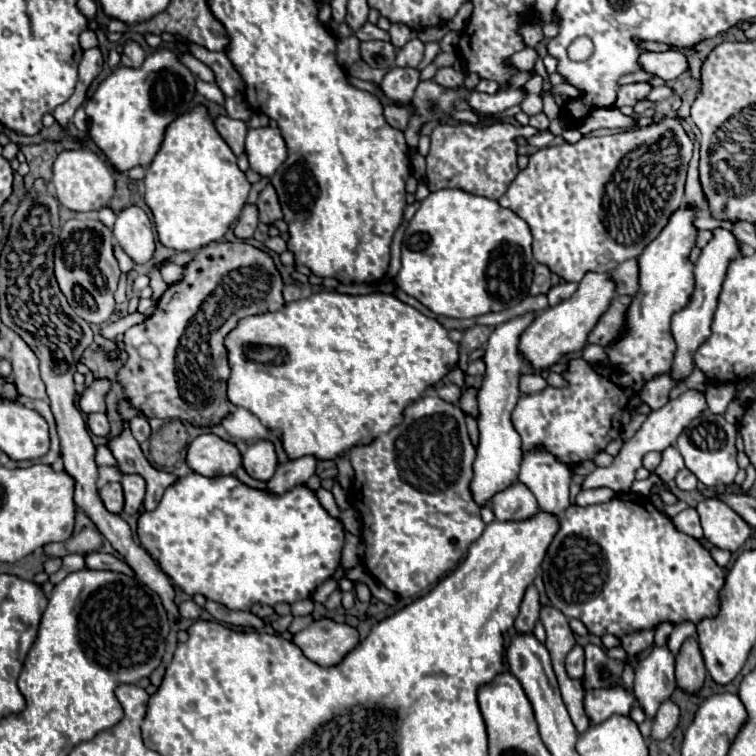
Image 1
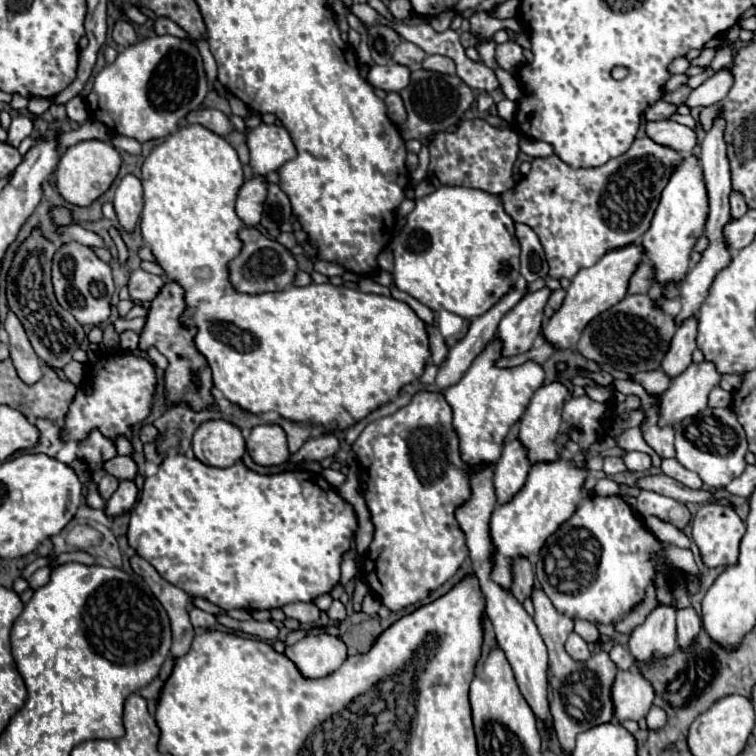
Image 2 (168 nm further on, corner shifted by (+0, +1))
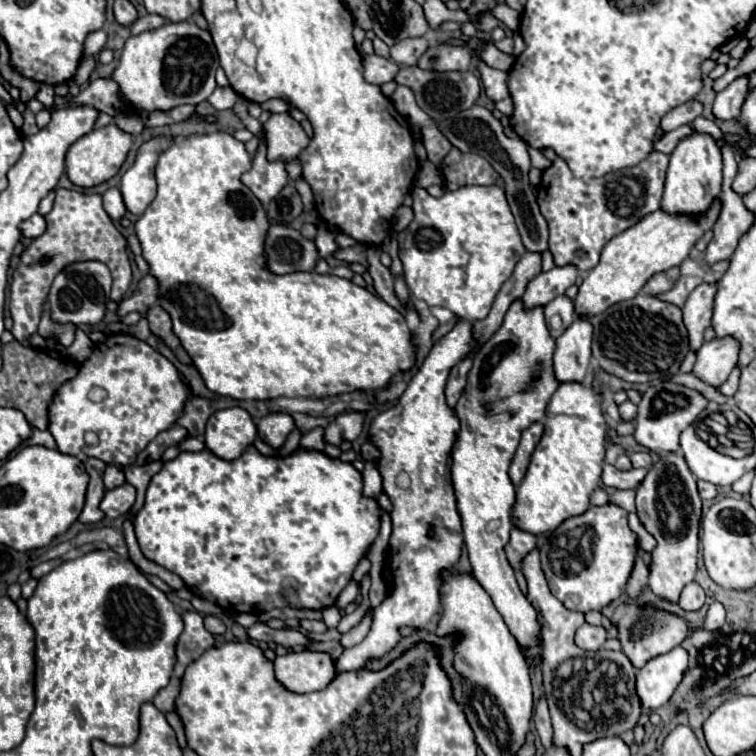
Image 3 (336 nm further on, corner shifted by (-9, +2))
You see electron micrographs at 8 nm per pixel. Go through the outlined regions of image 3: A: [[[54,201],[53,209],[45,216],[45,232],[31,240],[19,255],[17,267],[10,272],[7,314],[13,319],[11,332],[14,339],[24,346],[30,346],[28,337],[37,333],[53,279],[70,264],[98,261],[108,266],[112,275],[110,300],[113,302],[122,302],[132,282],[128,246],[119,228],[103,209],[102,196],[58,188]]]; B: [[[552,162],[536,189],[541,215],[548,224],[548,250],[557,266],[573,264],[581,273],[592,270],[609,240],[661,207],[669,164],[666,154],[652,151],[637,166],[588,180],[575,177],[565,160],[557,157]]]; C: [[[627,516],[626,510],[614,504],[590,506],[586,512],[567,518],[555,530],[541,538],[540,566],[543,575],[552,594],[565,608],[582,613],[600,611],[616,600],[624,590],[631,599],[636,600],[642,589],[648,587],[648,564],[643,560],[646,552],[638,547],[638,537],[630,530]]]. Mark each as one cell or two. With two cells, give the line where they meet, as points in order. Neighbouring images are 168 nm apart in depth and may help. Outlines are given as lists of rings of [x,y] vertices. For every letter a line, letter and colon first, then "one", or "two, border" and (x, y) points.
A: one
B: one
C: two, border (637, 546), (631, 568), (625, 589)

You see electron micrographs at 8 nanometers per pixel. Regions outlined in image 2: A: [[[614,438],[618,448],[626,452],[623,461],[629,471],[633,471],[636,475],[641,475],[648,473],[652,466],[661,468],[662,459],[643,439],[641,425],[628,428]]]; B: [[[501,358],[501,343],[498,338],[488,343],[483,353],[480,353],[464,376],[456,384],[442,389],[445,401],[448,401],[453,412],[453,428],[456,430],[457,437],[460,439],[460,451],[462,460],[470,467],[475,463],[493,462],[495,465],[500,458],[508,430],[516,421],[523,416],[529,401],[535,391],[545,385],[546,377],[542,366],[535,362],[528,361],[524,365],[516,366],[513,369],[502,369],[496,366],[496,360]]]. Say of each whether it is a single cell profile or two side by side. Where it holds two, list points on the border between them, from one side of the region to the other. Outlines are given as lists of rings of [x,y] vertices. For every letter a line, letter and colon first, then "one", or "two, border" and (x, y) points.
A: two, border (626, 453), (630, 450), (643, 451), (651, 459), (652, 465)
B: one

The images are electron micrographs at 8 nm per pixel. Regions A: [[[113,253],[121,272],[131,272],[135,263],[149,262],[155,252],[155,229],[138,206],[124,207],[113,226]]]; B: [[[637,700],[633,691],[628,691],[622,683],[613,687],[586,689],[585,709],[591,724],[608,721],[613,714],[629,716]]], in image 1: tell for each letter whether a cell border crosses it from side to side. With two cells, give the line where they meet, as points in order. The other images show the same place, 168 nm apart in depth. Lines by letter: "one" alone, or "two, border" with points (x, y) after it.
A: two, border (114, 242), (124, 252), (134, 263)
B: one

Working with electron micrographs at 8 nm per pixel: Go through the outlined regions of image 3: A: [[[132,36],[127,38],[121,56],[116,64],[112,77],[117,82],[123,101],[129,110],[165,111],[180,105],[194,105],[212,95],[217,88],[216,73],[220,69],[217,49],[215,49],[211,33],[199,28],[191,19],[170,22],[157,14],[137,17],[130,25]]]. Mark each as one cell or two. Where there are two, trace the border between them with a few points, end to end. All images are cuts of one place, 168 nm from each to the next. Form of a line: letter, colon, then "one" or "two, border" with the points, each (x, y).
A: two, border (167, 20), (158, 27), (146, 29), (132, 35)

